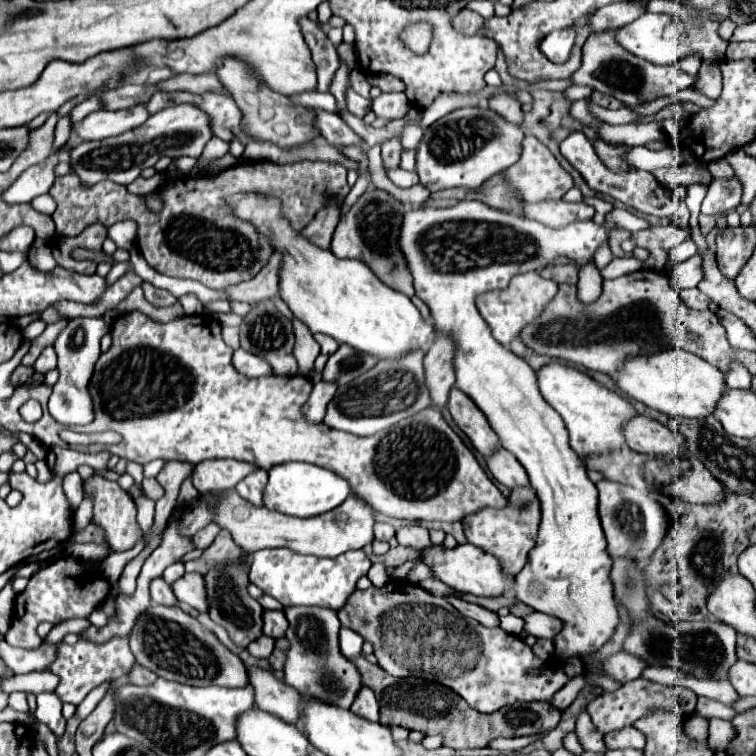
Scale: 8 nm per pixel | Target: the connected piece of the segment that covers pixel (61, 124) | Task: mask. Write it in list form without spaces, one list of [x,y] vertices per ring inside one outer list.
[[[62,117],[62,119],[58,119],[58,125],[56,125],[56,129],[54,129],[52,151],[62,149],[68,139],[70,139],[70,119],[68,119],[68,117]]]

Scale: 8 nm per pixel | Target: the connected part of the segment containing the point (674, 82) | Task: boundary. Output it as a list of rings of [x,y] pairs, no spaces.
[[[604,31],[600,35],[592,35],[586,39],[582,47],[582,65],[580,69],[570,75],[568,79],[572,85],[586,85],[594,91],[600,91],[604,95],[612,95],[626,107],[638,107],[644,103],[650,103],[658,97],[674,95],[680,89],[688,89],[694,81],[688,73],[684,73],[678,65],[654,65],[648,61],[642,61],[634,57],[632,53],[624,51],[614,41],[614,31]]]

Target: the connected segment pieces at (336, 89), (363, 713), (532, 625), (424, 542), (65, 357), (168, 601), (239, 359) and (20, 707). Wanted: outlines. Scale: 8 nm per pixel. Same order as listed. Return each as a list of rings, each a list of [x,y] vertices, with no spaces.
[[[342,63],[342,67],[336,71],[334,79],[332,79],[332,87],[330,87],[330,93],[336,97],[338,101],[338,107],[340,107],[340,117],[346,121],[346,105],[344,105],[344,91],[346,91],[346,85],[348,85],[348,67]]]
[[[362,687],[358,697],[356,697],[356,701],[352,703],[350,711],[356,713],[358,717],[364,717],[364,719],[370,719],[370,721],[378,721],[378,717],[380,717],[378,715],[378,701],[376,701],[372,689]]]
[[[538,611],[530,613],[528,617],[524,617],[524,621],[526,621],[526,631],[528,631],[528,633],[532,633],[534,637],[540,637],[540,639],[550,639],[550,641],[552,641],[552,639],[562,631],[562,627],[564,627],[564,623],[558,621],[556,617],[546,615],[546,613],[538,613]]]
[[[412,525],[412,527],[398,529],[396,531],[396,539],[400,545],[410,545],[414,549],[430,549],[430,545],[434,545],[430,541],[428,529],[420,527],[420,525]]]
[[[76,317],[76,319],[68,319],[68,325],[54,341],[54,349],[58,355],[60,379],[54,385],[54,391],[50,395],[48,411],[62,425],[86,425],[94,419],[92,401],[88,395],[88,381],[92,377],[94,363],[100,357],[100,339],[106,331],[108,331],[108,325],[104,323],[104,319]]]
[[[154,579],[154,583],[150,585],[150,593],[152,593],[152,601],[158,605],[166,605],[166,607],[180,605],[178,599],[174,599],[172,587],[164,579]]]
[[[242,347],[234,351],[232,365],[234,365],[234,369],[238,373],[242,373],[246,377],[266,377],[266,375],[272,375],[272,367],[264,359],[260,359],[258,355],[248,353]]]
[[[13,692],[9,695],[8,706],[20,712],[31,713],[24,692]]]

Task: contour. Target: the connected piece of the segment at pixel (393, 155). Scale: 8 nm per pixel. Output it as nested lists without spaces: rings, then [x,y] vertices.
[[[390,139],[382,145],[382,161],[384,161],[384,169],[388,171],[390,167],[398,167],[400,165],[400,153],[402,153],[402,145],[400,139]]]

